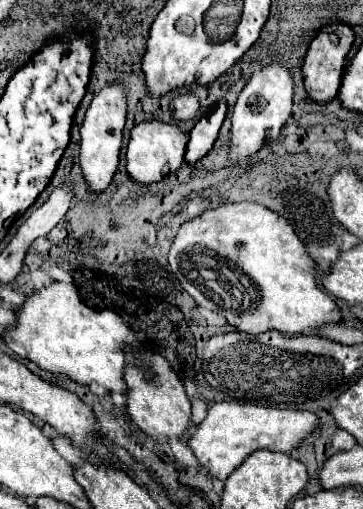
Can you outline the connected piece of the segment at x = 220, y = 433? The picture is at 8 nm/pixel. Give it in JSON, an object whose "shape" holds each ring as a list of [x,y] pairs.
{"shape":[[[217,402],[211,406],[207,418],[197,426],[189,440],[193,454],[199,458],[201,466],[217,480],[227,480],[229,474],[243,464],[243,460],[257,450],[273,450],[291,454],[299,444],[317,430],[319,416],[309,410],[291,410],[265,404],[235,404]]]}

